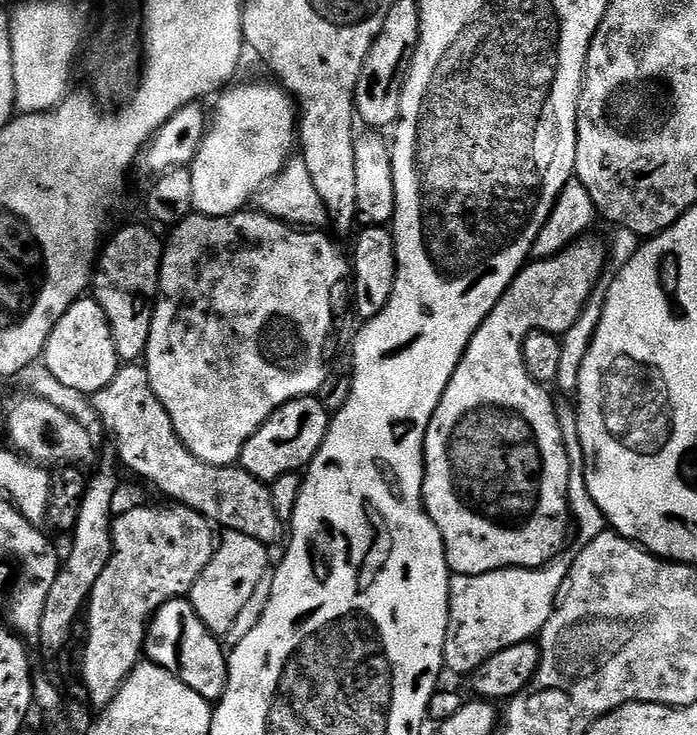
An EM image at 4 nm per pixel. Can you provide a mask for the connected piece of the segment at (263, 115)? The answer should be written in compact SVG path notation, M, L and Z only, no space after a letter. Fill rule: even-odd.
M279 83L240 84L225 87L215 97L216 109L211 109L208 131L190 165L194 178L193 209L201 216L232 216L249 207L248 199L255 197L260 189L276 177L288 163L298 144L298 112L294 101Z

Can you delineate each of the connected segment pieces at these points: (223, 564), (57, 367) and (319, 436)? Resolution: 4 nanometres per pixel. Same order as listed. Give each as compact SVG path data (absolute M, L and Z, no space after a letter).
M228 534L225 537L225 540L223 537L222 542L217 543L215 557L210 562L210 566L202 570L200 583L194 585L190 593L190 599L198 618L202 618L206 627L217 634L227 634L230 626L234 626L234 618L242 614L242 606L246 606L246 602L254 598L254 589L258 587L258 582L265 580L270 572L270 564L268 568L269 549L265 545L259 544L257 540L249 536Z
M95 298L75 300L70 310L58 318L58 326L54 326L54 330L50 330L50 338L46 338L42 361L56 379L56 384L72 392L95 394L110 386L122 361L118 350L114 350L106 310L102 310Z
M303 396L283 404L261 428L242 446L238 461L251 476L265 482L273 482L288 472L307 469L309 462L318 454L322 442L328 433L330 413L324 409L316 396Z

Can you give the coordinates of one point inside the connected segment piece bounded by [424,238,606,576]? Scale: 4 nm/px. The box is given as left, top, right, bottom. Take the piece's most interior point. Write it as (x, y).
(496, 476)

